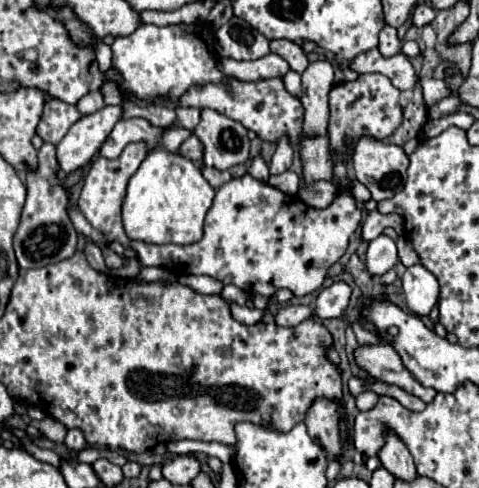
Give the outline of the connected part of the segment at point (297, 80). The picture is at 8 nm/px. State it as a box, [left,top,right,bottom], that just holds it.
[283,70,303,98]

